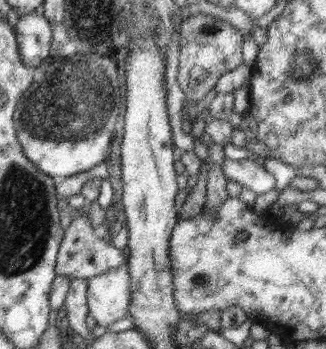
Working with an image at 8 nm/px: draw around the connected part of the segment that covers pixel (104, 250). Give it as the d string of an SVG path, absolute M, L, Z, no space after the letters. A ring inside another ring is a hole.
M87 207L77 209L78 214L64 231L55 263L56 276L62 274L69 278L93 278L95 275L123 266L128 263L127 250L117 249L111 242L100 237L98 230L92 227Z

